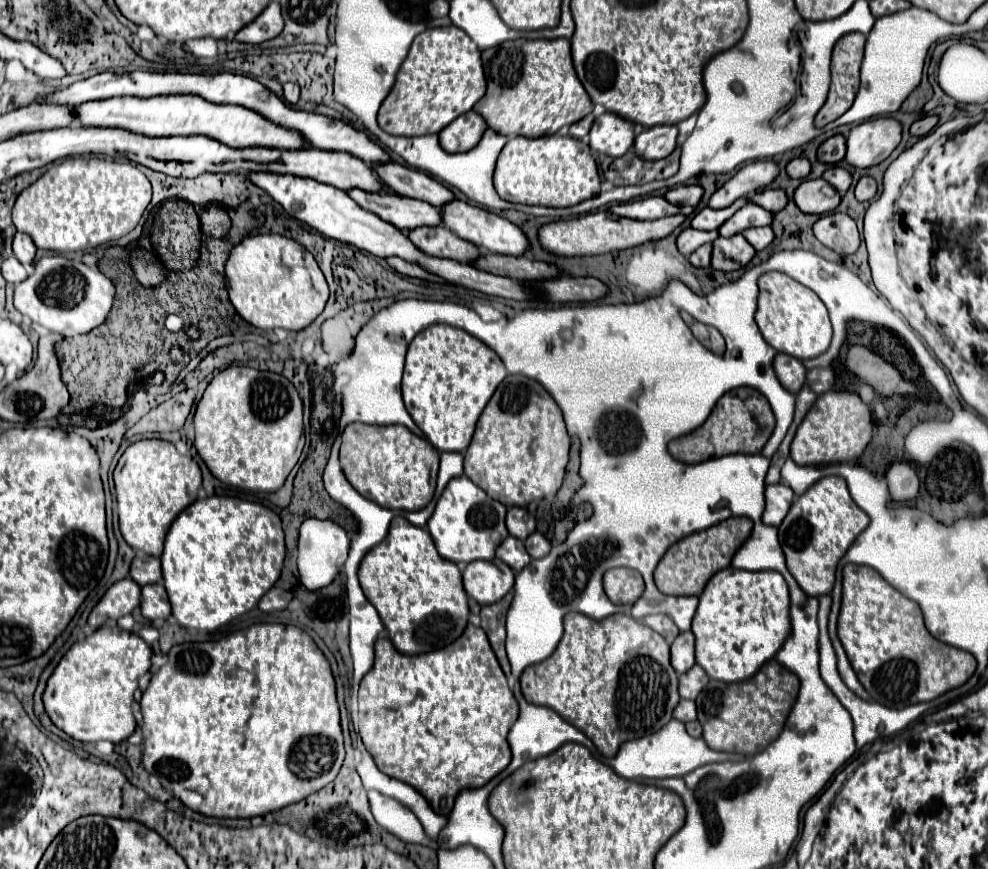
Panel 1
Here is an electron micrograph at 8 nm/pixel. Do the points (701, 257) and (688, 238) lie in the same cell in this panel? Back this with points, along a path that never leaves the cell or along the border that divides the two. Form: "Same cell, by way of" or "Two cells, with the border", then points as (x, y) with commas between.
Two cells, with the border (688, 258), (692, 253), (694, 253), (694, 251), (696, 251), (696, 249), (702, 247), (702, 245), (705, 245), (706, 243), (713, 243)

